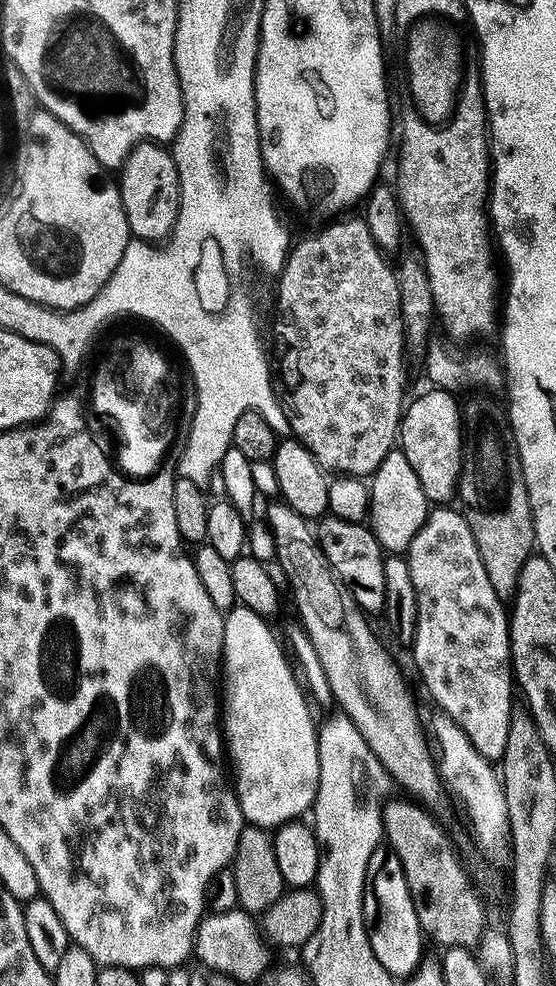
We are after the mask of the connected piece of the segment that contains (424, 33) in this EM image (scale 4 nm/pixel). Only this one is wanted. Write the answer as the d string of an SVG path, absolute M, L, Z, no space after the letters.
M434 18L419 19L411 25L406 48L408 88L412 100L424 120L432 124L444 124L452 116L460 100L462 84L462 46L459 38Z

